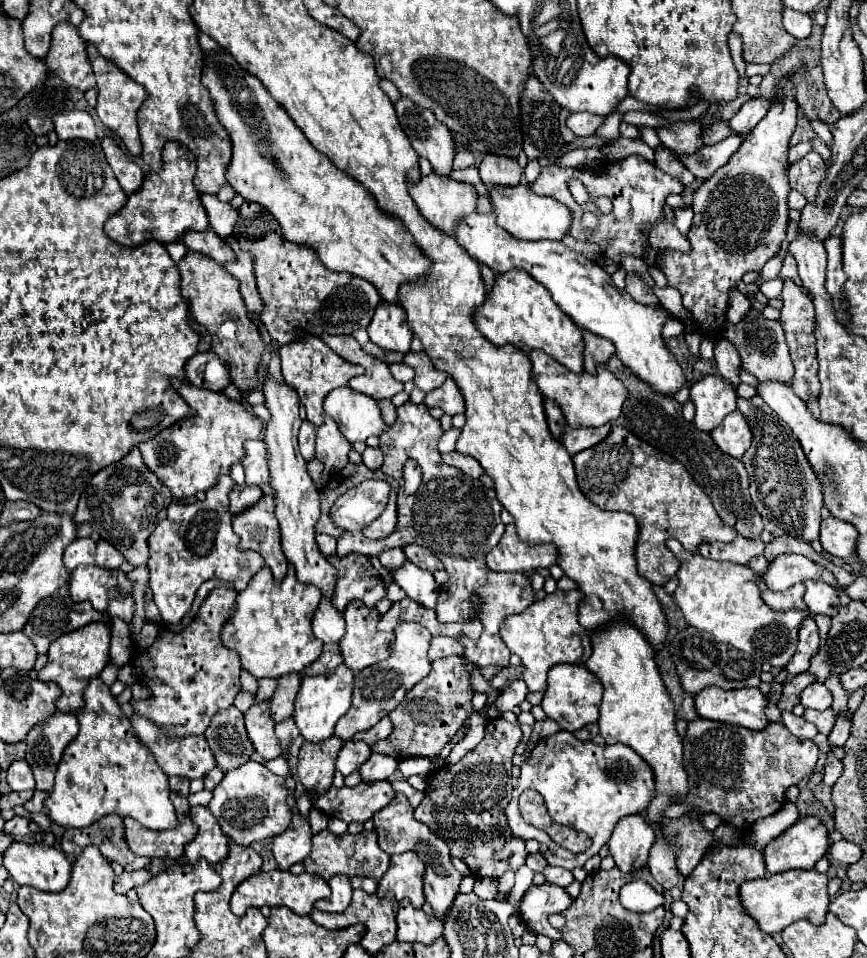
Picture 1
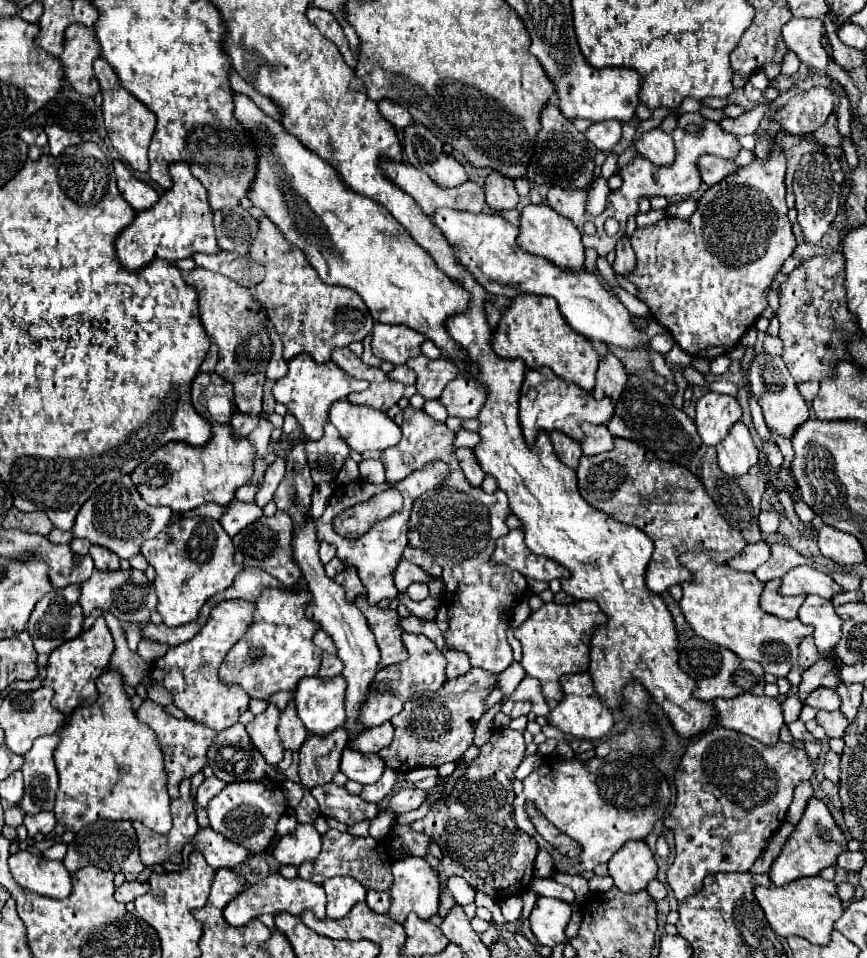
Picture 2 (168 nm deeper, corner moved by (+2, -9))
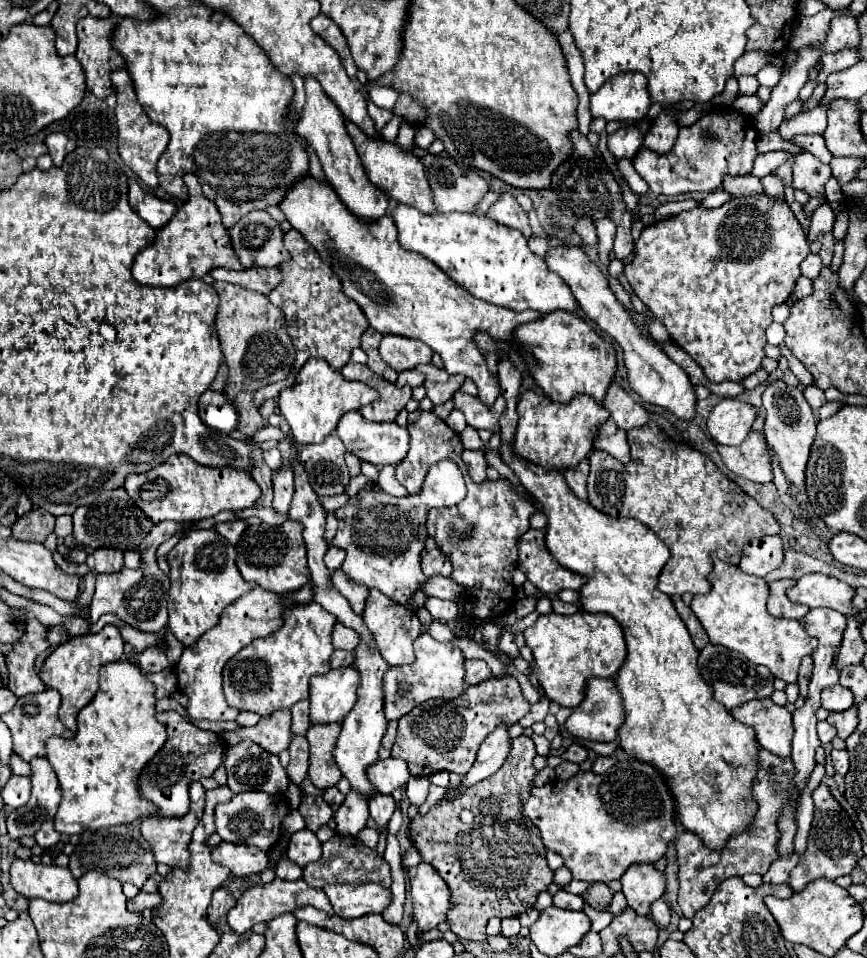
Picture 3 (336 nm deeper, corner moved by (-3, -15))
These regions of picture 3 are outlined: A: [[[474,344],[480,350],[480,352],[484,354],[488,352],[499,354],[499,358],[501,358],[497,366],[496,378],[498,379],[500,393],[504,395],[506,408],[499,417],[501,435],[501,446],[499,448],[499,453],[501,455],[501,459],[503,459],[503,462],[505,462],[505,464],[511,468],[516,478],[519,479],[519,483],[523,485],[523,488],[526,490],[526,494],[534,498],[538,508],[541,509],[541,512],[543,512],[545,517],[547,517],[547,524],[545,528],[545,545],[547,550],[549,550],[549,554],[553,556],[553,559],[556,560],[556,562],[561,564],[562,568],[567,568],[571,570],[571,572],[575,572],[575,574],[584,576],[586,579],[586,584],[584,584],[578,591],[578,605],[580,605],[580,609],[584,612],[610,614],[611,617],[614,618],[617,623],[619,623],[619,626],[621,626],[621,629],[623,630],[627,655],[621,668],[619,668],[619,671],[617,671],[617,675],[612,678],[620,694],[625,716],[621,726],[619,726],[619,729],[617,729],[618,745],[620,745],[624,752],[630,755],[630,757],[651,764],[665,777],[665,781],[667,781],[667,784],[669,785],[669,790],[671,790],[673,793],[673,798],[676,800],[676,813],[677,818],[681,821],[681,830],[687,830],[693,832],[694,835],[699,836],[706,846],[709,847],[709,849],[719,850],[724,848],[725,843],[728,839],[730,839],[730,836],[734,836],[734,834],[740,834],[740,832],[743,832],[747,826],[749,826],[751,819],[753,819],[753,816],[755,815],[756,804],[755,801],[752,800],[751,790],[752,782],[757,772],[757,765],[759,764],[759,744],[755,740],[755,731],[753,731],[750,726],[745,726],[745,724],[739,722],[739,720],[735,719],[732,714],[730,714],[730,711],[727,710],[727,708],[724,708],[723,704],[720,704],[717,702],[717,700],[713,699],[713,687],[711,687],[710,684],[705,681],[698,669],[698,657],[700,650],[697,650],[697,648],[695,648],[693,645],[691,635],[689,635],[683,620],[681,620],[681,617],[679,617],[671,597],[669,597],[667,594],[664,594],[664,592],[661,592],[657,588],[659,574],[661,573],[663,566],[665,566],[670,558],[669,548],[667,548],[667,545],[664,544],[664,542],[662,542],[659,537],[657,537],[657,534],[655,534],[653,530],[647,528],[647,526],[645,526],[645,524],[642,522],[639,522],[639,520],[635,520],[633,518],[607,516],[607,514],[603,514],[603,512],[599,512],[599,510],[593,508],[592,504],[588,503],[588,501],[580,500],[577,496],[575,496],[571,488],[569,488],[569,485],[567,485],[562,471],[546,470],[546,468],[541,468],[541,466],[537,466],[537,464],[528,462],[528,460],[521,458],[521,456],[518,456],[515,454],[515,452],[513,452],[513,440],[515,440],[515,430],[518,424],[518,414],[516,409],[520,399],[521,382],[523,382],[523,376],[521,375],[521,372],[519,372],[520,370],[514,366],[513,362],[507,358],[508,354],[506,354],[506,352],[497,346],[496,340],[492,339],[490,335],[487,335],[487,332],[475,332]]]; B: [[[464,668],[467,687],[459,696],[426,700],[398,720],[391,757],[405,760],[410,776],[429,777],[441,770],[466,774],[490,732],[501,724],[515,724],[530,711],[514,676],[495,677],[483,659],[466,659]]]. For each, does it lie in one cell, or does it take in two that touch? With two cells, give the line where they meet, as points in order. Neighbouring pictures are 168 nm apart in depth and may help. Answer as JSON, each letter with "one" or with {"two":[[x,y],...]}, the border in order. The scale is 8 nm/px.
{"A":"one","B":{"two":[[494,675],[481,682],[467,686]]}}

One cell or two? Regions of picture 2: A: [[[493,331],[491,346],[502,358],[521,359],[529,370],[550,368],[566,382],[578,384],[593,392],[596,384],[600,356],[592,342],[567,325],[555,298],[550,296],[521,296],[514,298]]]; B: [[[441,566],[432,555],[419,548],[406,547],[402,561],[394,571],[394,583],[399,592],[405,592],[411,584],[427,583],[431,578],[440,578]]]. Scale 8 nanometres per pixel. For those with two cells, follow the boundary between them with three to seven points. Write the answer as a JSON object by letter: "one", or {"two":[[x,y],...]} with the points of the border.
{"A":"one","B":{"two":[[402,557],[419,565],[431,577]]}}

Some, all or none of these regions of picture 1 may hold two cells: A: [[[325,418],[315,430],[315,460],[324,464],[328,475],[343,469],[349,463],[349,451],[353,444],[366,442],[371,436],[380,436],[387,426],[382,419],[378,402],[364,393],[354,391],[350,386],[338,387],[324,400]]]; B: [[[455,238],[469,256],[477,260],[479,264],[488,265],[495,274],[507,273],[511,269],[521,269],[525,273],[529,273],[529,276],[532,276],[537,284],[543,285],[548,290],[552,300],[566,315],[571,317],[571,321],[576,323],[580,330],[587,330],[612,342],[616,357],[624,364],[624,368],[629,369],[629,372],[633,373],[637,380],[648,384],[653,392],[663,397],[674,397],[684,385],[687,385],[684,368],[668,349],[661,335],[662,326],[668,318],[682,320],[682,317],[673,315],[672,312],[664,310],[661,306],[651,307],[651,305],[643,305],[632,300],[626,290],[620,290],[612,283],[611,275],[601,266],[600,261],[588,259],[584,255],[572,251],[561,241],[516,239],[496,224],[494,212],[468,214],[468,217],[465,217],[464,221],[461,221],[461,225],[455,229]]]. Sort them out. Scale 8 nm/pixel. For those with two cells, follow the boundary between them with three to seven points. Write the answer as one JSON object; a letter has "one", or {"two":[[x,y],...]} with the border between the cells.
{"A":{"two":[[325,415],[327,414],[337,424],[341,434],[352,444]]},"B":"one"}

